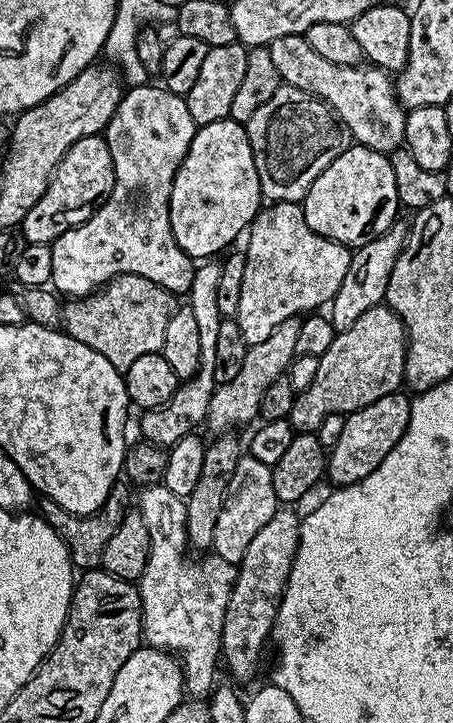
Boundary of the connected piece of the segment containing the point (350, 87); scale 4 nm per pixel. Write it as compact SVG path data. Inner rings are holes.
M303 35L278 38L267 47L281 81L327 104L348 128L349 137L355 143L385 154L395 152L404 144L406 112L396 99L394 80L389 73L375 66L334 66L334 62L326 62L326 58L314 54Z

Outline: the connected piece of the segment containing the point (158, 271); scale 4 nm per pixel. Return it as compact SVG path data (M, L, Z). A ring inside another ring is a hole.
M145 82L129 87L121 95L118 110L114 110L114 118L110 118L108 127L102 133L104 140L110 146L110 158L114 158L114 186L112 187L112 192L89 220L74 226L70 230L66 230L57 240L51 243L52 253L50 254L50 259L54 265L54 270L52 271L50 284L61 297L89 296L96 289L110 283L114 277L125 276L126 274L138 274L142 278L150 278L150 282L158 282L158 286L162 286L166 291L173 294L179 294L179 292L180 294L187 293L190 282L194 282L197 265L191 256L185 254L182 246L178 246L178 242L174 238L174 230L170 230L170 190L174 186L174 178L178 174L178 166L182 166L182 158L186 158L186 150L190 150L190 142L194 138L197 127L198 125L194 122L194 118L190 118L187 99L174 94L169 88L163 86L155 88L151 82Z

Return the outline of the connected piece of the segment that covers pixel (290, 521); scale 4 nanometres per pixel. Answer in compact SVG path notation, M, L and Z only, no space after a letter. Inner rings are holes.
M288 506L277 507L274 518L270 518L270 522L266 522L266 526L262 526L262 530L258 530L258 535L251 540L236 570L236 581L230 602L226 602L226 618L222 622L220 654L223 667L224 664L228 667L229 674L233 676L231 679L237 685L251 678L252 667L263 652L264 643L269 643L276 611L290 578L290 566L300 541L302 519L301 513L292 511L296 510Z

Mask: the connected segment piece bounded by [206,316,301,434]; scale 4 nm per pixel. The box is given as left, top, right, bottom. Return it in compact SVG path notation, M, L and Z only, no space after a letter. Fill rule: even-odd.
M291 316L286 318L286 322L274 326L270 338L265 338L263 342L249 347L246 358L242 358L242 366L238 369L238 375L231 382L216 385L216 390L210 398L206 417L206 428L209 428L212 434L223 434L229 430L239 429L239 424L249 423L248 425L251 425L259 417L262 394L266 394L274 378L283 376L289 371L289 365L296 356L300 322L300 316Z

